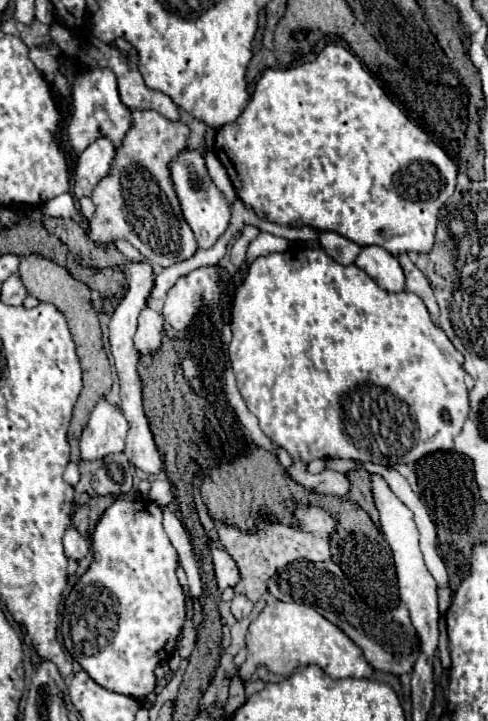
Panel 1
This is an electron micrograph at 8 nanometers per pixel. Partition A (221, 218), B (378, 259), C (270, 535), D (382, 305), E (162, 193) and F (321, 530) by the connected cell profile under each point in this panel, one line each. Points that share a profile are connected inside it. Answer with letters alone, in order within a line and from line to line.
A
B
C F
D
E

